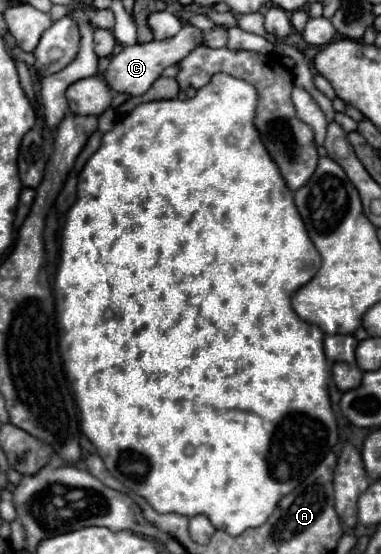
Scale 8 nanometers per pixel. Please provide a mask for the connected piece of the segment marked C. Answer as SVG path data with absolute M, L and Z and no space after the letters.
M184 23L182 29L172 37L172 39L162 39L162 41L150 41L150 43L138 43L138 45L130 45L124 47L124 51L120 51L112 63L108 65L104 79L108 83L108 87L116 93L130 93L134 95L142 95L150 89L150 85L160 77L160 73L170 67L180 63L186 55L190 55L196 47L202 45L202 31L198 27L194 27L192 23Z

